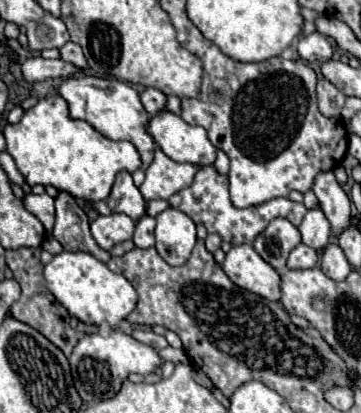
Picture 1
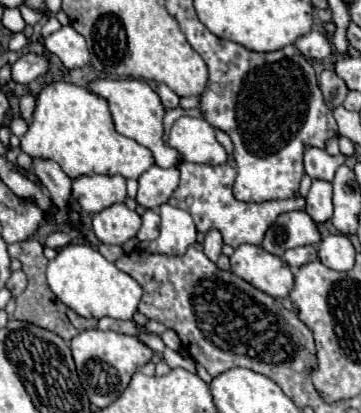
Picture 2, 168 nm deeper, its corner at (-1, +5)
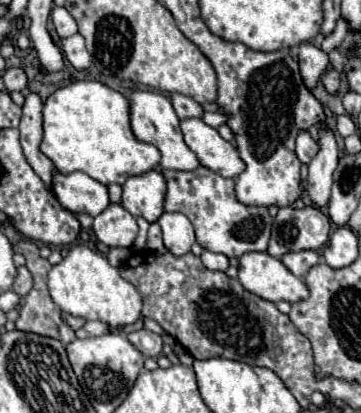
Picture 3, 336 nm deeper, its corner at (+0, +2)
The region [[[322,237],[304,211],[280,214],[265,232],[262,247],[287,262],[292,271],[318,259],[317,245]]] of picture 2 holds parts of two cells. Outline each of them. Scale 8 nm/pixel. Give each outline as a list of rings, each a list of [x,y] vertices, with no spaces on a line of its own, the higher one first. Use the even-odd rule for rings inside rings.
[[[304,211],[280,214],[265,232],[262,247],[278,258],[282,258],[286,250],[300,246],[318,245],[322,237],[319,227],[315,225]]]
[[[316,245],[300,246],[286,250],[282,260],[287,262],[292,271],[296,271],[299,267],[318,259],[318,249]]]

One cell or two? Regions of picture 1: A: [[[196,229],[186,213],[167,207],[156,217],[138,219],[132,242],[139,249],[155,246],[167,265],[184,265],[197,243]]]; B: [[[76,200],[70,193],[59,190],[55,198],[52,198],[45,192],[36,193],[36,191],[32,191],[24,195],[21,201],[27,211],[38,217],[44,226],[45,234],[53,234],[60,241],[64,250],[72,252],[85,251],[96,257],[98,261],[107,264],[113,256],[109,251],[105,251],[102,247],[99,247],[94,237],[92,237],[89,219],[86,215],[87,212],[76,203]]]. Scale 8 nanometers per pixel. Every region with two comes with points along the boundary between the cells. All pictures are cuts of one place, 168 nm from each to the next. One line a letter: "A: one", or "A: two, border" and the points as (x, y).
A: two, border (155, 217), (154, 231), (155, 245)
B: two, border (54, 198), (54, 216), (53, 233)

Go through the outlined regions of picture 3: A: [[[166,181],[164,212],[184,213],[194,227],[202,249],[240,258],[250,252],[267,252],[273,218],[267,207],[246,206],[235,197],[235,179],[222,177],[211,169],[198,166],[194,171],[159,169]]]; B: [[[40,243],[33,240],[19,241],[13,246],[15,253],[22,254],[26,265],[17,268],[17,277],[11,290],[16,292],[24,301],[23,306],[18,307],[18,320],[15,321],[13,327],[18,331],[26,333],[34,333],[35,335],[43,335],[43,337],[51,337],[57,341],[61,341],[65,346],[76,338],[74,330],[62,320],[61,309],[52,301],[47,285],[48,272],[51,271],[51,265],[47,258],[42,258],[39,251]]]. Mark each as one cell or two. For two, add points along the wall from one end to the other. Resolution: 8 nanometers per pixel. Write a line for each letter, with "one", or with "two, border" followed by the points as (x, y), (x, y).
A: one
B: two, border (25, 266), (32, 277), (32, 285), (22, 299)

